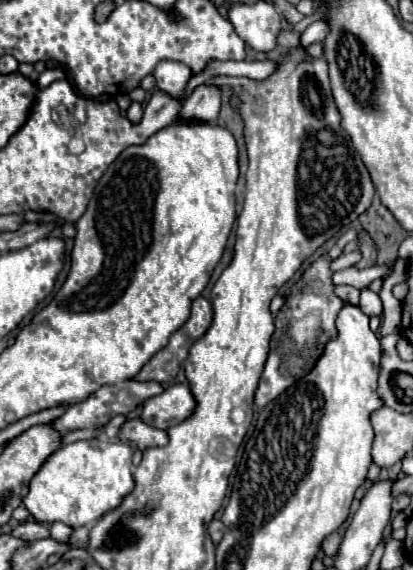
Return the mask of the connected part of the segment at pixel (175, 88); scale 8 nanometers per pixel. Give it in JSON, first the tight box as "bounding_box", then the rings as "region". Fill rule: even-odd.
{"bounding_box":[154,61,192,97],"region":[[[160,61],[154,69],[154,79],[158,89],[172,93],[172,97],[180,97],[184,93],[184,85],[192,77],[192,71],[188,65],[180,61]]]}

